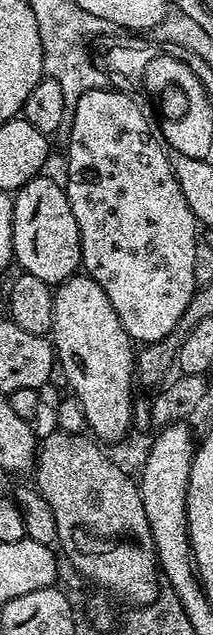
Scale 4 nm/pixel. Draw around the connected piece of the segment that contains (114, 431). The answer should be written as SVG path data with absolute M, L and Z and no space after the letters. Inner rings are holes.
M78 274L56 285L53 294L51 343L55 349L55 359L63 364L72 395L83 406L88 431L101 442L118 442L124 439L129 434L135 403L135 344L130 340L127 330L123 330L123 322L119 322L119 314L115 314L115 306L111 306L111 298L107 298L99 282L95 282L90 276Z

